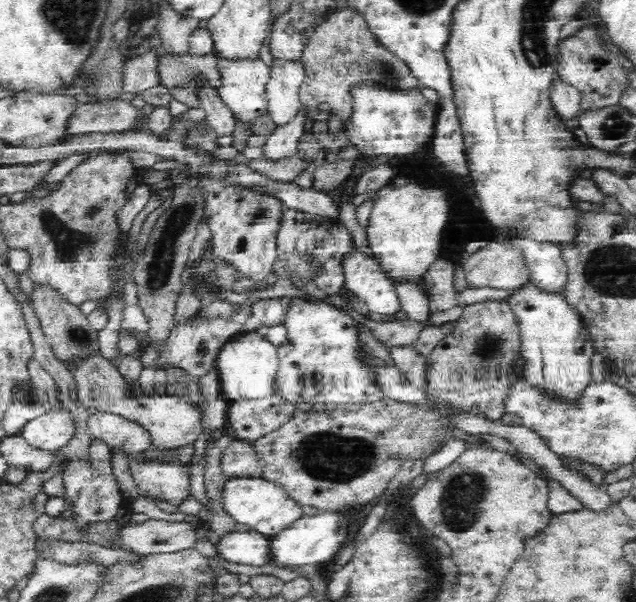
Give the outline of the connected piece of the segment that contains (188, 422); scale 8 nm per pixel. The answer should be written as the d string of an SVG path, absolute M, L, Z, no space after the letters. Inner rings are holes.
M99 352L83 360L79 366L68 366L76 378L77 400L85 408L97 408L101 412L115 413L131 421L139 423L151 433L153 448L179 449L194 440L202 431L202 410L191 399L166 394L147 396L138 386L138 382L130 384L125 376L119 372L117 366L107 362Z

